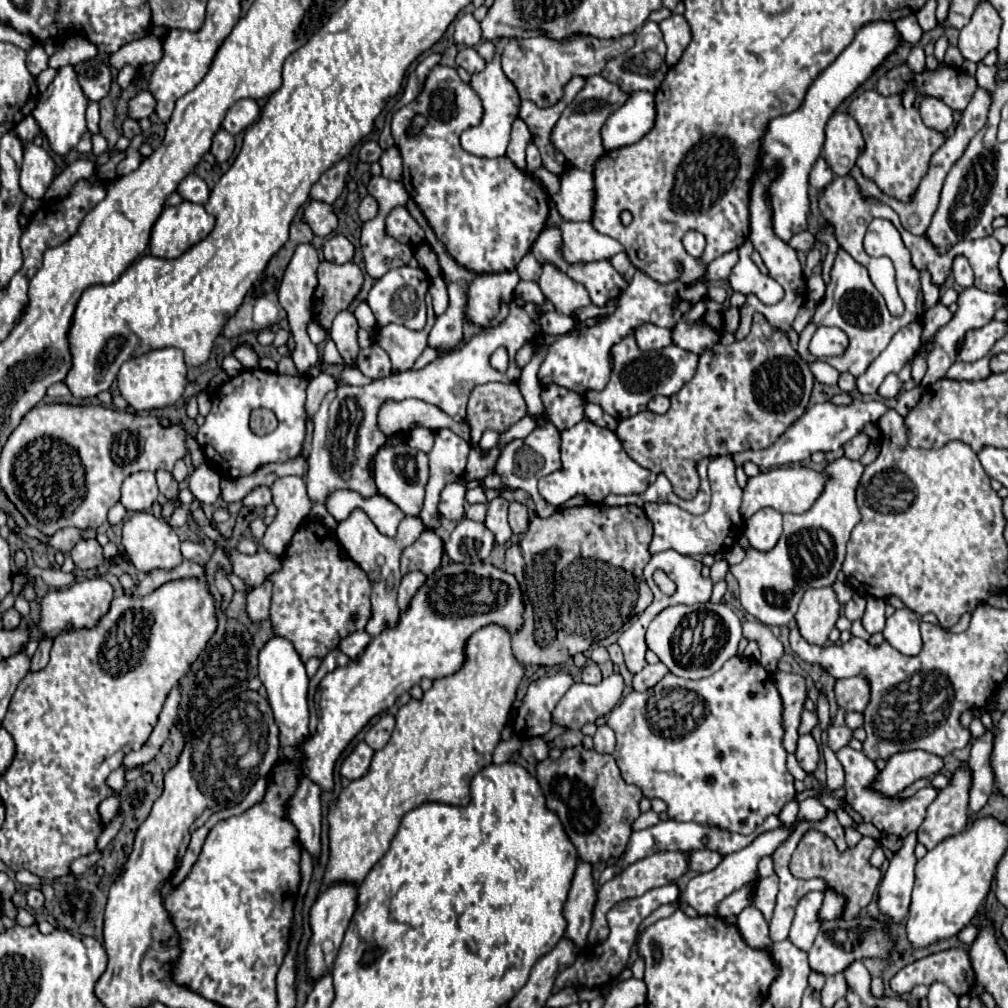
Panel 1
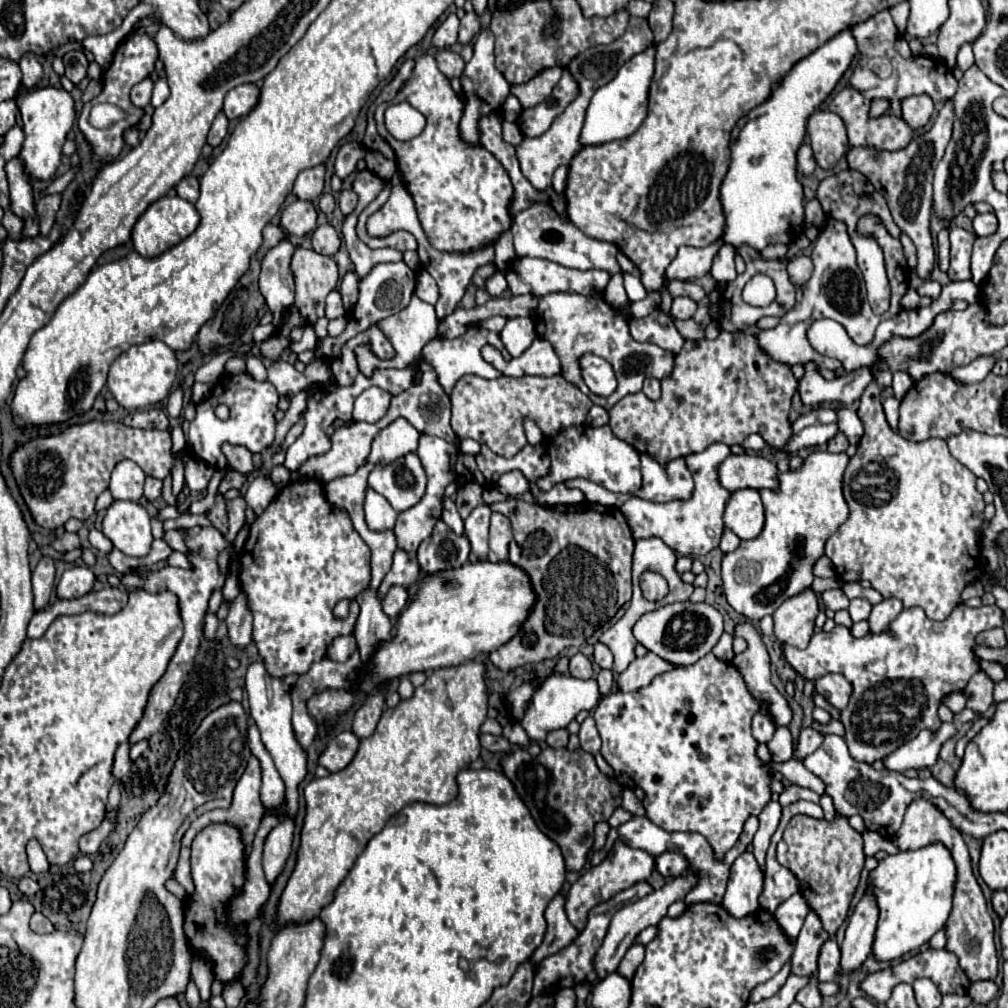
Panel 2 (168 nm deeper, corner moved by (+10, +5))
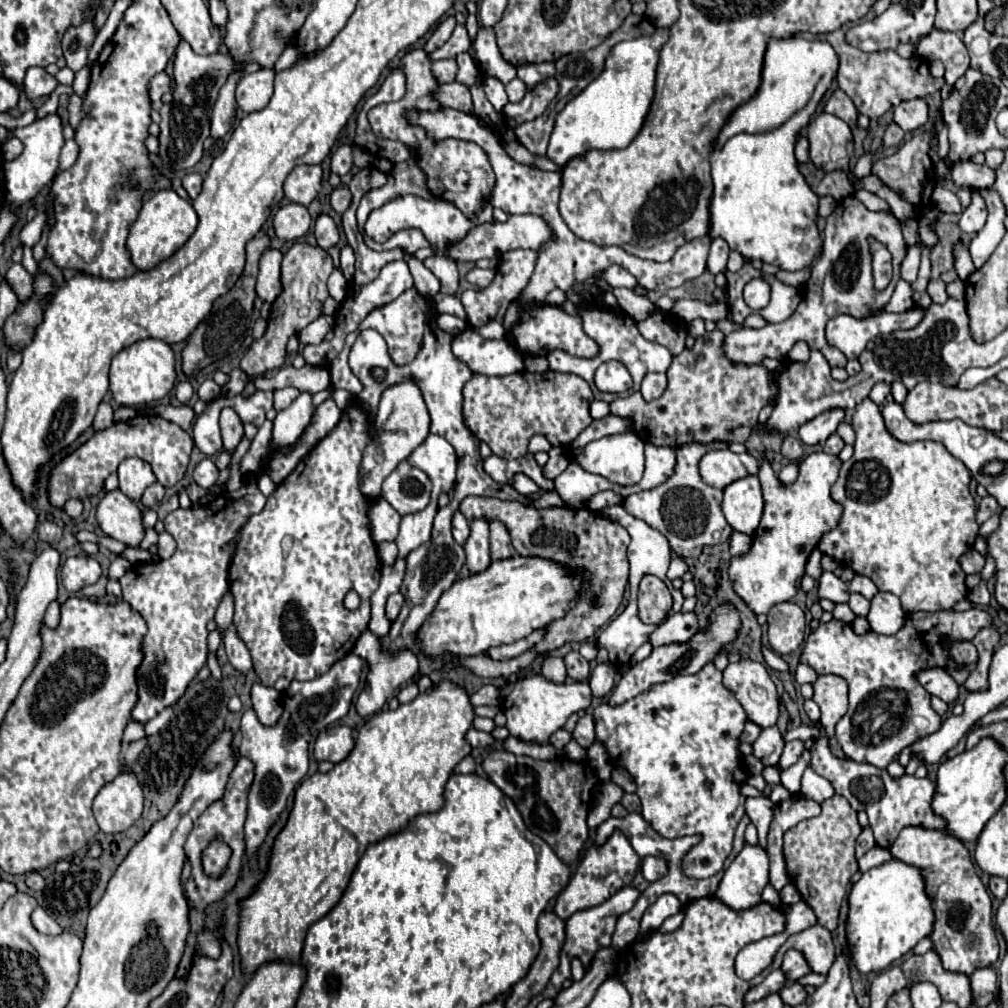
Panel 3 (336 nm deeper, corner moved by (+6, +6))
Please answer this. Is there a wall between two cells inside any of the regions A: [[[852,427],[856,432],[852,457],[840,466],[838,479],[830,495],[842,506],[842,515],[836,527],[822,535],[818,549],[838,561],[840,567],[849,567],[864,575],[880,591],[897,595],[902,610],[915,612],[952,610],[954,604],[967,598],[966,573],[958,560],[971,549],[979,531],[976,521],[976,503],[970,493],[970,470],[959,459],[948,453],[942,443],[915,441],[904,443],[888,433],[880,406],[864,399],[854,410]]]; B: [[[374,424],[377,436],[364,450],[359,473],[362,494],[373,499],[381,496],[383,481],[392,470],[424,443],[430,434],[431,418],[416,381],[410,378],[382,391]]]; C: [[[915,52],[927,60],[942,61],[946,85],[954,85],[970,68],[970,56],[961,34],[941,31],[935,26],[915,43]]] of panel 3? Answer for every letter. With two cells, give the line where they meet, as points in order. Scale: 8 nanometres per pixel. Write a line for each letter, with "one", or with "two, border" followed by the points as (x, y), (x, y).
A: one
B: one
C: one

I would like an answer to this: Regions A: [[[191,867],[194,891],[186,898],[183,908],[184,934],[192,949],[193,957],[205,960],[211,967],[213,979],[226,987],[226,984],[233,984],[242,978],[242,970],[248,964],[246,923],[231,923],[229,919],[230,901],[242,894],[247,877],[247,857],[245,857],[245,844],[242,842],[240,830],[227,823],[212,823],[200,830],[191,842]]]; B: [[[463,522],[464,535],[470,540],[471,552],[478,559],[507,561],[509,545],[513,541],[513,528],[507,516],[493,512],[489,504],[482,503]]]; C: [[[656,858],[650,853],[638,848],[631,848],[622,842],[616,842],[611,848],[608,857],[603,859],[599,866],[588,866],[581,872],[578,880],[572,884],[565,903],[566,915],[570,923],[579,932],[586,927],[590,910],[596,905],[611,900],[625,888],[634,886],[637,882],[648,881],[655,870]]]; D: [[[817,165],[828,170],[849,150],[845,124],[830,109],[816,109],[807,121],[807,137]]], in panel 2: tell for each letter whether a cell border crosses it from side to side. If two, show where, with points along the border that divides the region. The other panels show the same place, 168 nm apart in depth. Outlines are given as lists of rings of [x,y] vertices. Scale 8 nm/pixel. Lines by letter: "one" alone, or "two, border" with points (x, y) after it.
A: one
B: two, border (493, 512), (489, 520), (487, 558)
C: one
D: one

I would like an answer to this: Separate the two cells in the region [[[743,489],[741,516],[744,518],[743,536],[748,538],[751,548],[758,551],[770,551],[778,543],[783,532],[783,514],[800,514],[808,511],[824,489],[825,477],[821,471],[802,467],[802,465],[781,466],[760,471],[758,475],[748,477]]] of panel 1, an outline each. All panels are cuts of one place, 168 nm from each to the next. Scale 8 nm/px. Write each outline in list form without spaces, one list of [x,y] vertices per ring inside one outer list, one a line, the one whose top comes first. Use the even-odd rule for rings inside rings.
[[[793,465],[771,467],[768,471],[760,471],[758,475],[748,477],[747,481],[740,506],[740,513],[744,520],[764,507],[772,507],[781,514],[800,514],[808,511],[808,508],[812,507],[814,501],[820,497],[824,489],[825,477],[821,471],[802,467],[802,465]]]
[[[764,507],[756,511],[754,515],[749,516],[748,519],[745,519],[743,524],[742,535],[748,538],[751,548],[763,552],[770,551],[778,543],[781,532],[783,532],[783,514],[772,507]]]

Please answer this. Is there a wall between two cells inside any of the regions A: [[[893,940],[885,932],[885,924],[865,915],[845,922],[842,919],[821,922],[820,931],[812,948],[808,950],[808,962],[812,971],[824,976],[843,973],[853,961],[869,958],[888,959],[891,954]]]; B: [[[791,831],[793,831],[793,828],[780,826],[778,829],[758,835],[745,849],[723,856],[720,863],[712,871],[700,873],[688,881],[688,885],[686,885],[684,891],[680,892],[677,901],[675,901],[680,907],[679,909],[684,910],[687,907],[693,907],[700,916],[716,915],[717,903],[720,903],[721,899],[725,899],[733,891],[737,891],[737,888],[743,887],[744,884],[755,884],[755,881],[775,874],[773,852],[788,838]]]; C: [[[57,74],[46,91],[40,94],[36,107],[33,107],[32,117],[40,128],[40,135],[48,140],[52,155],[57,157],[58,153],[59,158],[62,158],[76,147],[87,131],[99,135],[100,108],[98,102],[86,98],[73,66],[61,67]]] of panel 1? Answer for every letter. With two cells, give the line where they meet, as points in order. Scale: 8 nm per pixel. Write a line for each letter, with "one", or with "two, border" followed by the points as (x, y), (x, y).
A: one
B: two, border (771, 857), (766, 855), (756, 864), (756, 873), (759, 878)
C: two, border (89, 100), (84, 113), (85, 127), (88, 130)

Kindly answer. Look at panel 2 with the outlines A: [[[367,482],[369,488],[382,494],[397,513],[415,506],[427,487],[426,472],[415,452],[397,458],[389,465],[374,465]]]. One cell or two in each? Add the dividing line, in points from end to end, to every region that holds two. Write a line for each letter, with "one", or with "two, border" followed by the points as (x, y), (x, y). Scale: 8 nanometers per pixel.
A: one

